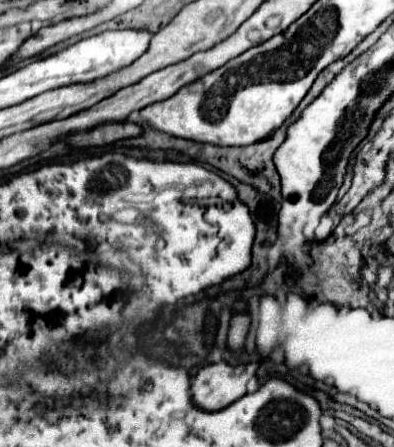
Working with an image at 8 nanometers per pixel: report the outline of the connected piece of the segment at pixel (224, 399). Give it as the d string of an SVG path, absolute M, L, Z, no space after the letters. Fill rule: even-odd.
M217 362L203 366L191 384L193 402L203 410L221 410L247 392L247 382L255 376L259 362L231 366L229 362Z

